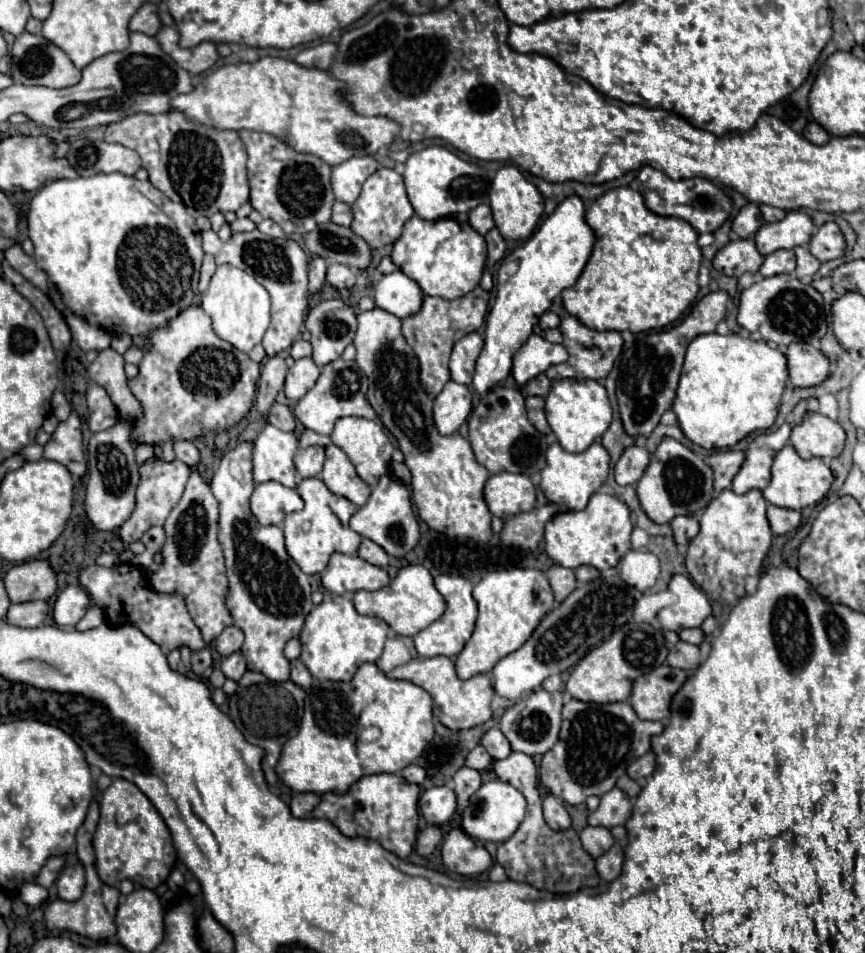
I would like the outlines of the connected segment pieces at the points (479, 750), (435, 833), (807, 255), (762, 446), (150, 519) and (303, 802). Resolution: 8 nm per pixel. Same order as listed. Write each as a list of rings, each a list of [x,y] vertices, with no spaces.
[[[478,745],[474,751],[470,751],[470,755],[466,757],[466,767],[472,767],[476,771],[484,771],[484,769],[490,769],[492,765],[492,757],[488,755],[488,751]]]
[[[426,827],[416,841],[416,853],[420,857],[430,857],[436,851],[436,847],[440,845],[440,839],[442,839],[440,827]]]
[[[806,245],[796,247],[794,253],[796,253],[796,261],[798,261],[798,265],[796,265],[796,277],[798,279],[802,279],[804,275],[814,275],[818,271],[820,261],[810,253],[810,249]]]
[[[784,423],[776,431],[758,435],[750,443],[746,451],[746,463],[742,465],[732,483],[734,493],[746,493],[750,489],[766,489],[770,485],[774,457],[788,443],[790,431],[792,431],[790,423]]]
[[[152,457],[148,461],[144,461],[140,467],[138,467],[138,473],[140,473],[140,483],[138,483],[138,489],[136,489],[136,509],[134,513],[128,517],[128,521],[122,523],[122,527],[118,529],[118,535],[120,539],[130,545],[134,541],[140,541],[140,537],[152,527],[152,525],[164,525],[166,517],[170,515],[170,511],[174,509],[174,505],[180,501],[182,497],[182,491],[184,491],[184,485],[186,485],[186,479],[190,475],[190,467],[178,459],[174,461],[166,461],[166,459],[158,459],[158,457]]]
[[[294,793],[290,801],[290,811],[294,817],[310,817],[314,807],[320,803],[320,797],[314,793]]]

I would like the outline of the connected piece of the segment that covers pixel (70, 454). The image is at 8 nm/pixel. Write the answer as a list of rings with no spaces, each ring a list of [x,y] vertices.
[[[76,413],[56,427],[52,439],[44,445],[44,459],[62,463],[76,479],[76,487],[80,487],[80,481],[86,475],[86,455],[82,447],[80,419]]]

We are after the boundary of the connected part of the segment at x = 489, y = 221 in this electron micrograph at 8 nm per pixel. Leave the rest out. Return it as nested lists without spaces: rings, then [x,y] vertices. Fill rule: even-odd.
[[[478,205],[478,207],[474,207],[474,211],[470,211],[470,225],[478,231],[478,233],[482,233],[482,235],[486,235],[492,227],[494,227],[494,219],[492,219],[492,209],[490,209],[490,205]]]

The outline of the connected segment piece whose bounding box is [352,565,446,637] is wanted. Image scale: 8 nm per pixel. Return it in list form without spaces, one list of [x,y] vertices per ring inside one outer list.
[[[408,565],[398,571],[388,587],[378,591],[356,591],[354,593],[354,607],[360,615],[372,615],[384,619],[398,635],[416,635],[418,631],[426,629],[430,623],[438,621],[446,609],[442,595],[434,587],[434,579],[430,571],[422,565]]]

